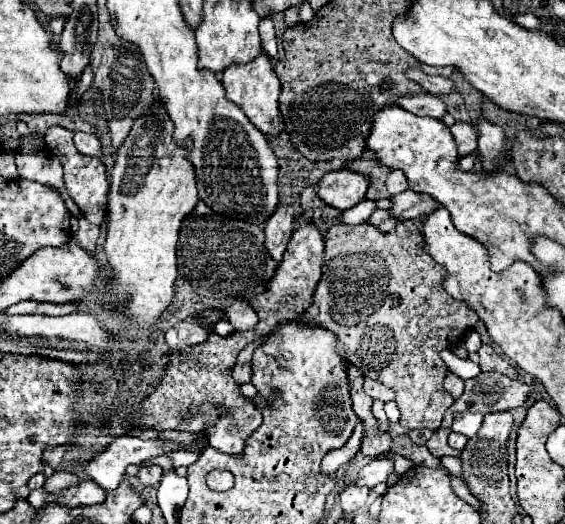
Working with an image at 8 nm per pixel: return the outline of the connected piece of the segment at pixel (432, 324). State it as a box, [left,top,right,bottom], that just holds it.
[300,220,478,430]

